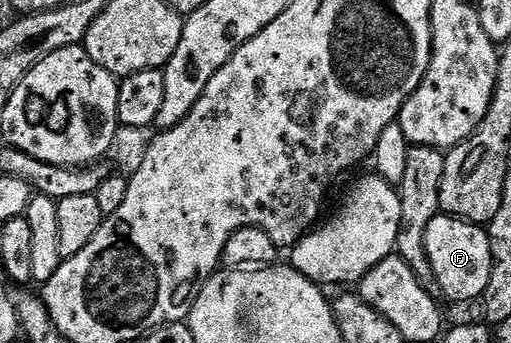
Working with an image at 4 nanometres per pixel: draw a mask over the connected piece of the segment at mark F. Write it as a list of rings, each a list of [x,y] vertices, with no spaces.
[[[438,213],[431,225],[427,225],[425,244],[431,269],[435,269],[435,281],[444,298],[449,298],[453,303],[469,303],[484,296],[487,281],[491,281],[493,264],[489,232],[484,226],[457,219],[454,215]]]

